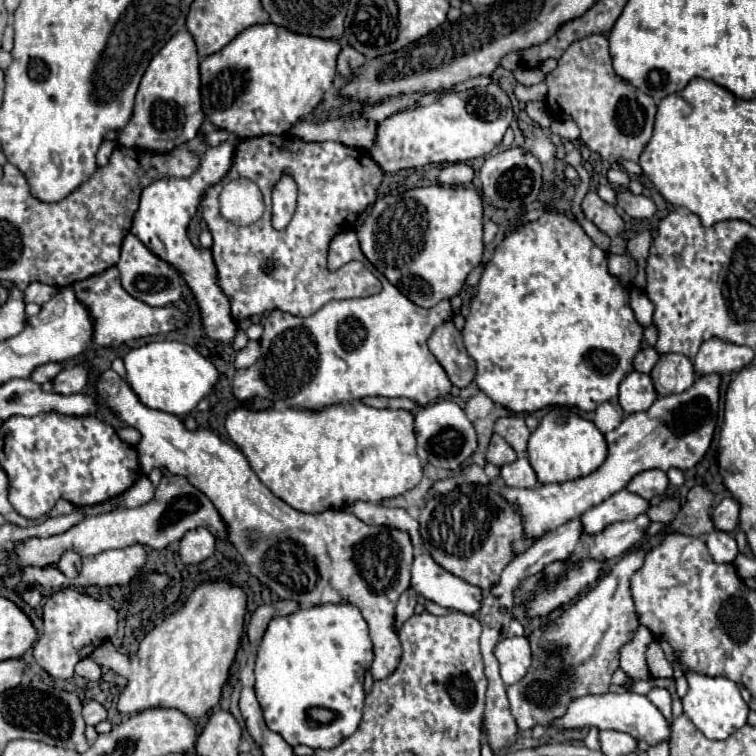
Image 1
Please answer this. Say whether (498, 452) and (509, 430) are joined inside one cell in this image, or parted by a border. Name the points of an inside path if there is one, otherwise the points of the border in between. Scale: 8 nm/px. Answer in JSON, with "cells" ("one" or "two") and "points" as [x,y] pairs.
{"cells":"two","points":[[493,433],[502,436],[516,451],[517,456]]}

